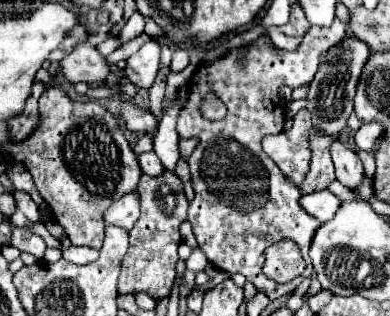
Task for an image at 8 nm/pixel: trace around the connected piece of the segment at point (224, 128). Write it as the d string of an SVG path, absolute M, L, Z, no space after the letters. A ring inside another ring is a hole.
M336 18L332 26L312 26L296 52L276 52L274 46L270 46L270 38L264 34L248 46L242 60L238 60L238 50L232 50L222 60L216 60L210 66L200 66L188 86L188 106L178 116L178 136L198 140L198 146L188 156L194 188L188 222L192 224L196 242L216 268L232 274L242 272L246 280L254 282L256 288L266 292L270 300L292 294L298 284L310 276L308 250L314 230L318 230L322 222L302 210L298 202L300 190L288 182L272 158L264 154L260 140L266 134L280 134L284 130L286 104L278 98L278 88L289 86L294 89L302 84L310 84L318 70L320 54L324 54L328 46L340 42L346 30L348 24L340 22L340 18ZM210 90L214 90L218 96L224 96L224 104L228 108L224 120L210 122L202 118L198 110L200 98ZM284 238L290 238L298 244L308 266L298 280L274 284L262 274L264 250Z

